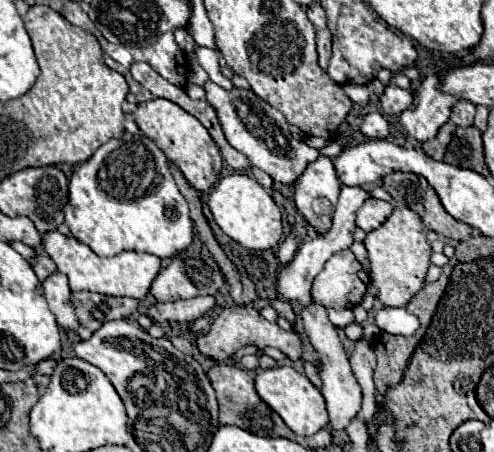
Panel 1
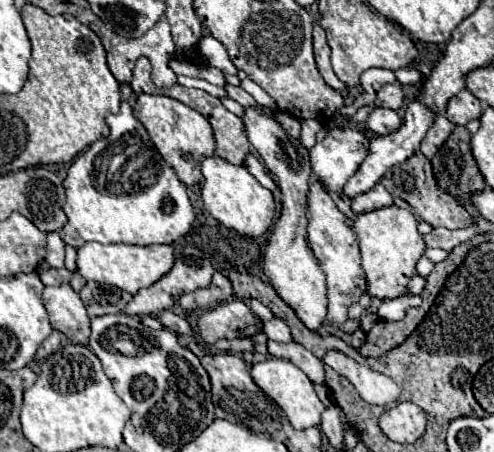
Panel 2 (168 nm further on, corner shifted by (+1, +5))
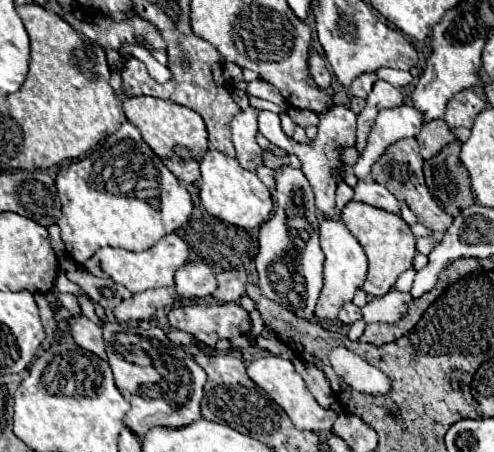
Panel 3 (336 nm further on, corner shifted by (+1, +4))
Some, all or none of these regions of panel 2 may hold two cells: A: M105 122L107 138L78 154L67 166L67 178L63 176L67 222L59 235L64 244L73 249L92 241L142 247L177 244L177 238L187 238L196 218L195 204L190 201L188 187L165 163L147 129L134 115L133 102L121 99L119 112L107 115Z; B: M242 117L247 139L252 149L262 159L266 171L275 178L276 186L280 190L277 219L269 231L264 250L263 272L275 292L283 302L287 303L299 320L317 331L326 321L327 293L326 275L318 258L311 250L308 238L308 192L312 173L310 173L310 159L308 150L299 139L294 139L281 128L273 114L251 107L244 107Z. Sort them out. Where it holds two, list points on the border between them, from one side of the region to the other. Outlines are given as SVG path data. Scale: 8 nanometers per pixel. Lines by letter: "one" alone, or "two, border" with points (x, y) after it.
A: one
B: one

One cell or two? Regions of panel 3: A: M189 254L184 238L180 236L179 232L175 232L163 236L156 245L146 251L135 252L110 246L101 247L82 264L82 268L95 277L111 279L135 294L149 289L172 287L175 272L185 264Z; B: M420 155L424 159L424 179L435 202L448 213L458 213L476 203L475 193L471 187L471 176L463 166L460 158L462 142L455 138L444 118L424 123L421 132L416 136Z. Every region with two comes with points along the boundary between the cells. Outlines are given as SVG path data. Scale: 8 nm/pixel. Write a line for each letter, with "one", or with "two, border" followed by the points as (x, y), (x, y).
A: one
B: two, border (455, 140), (447, 143), (435, 154), (424, 160)

